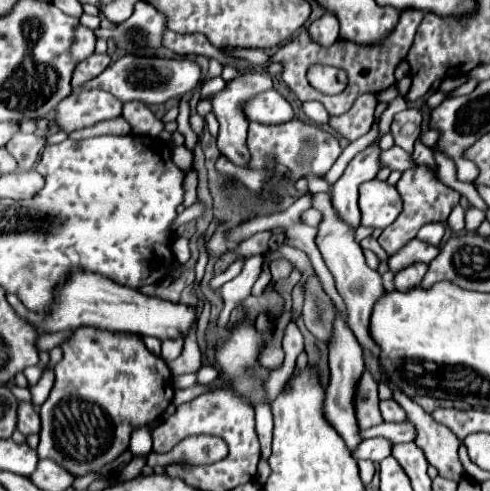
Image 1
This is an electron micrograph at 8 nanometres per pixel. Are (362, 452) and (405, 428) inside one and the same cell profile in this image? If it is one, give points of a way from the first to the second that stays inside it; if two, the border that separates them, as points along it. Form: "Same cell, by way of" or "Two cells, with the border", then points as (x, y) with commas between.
Two cells, with the border (363, 439), (382, 437), (393, 444)

